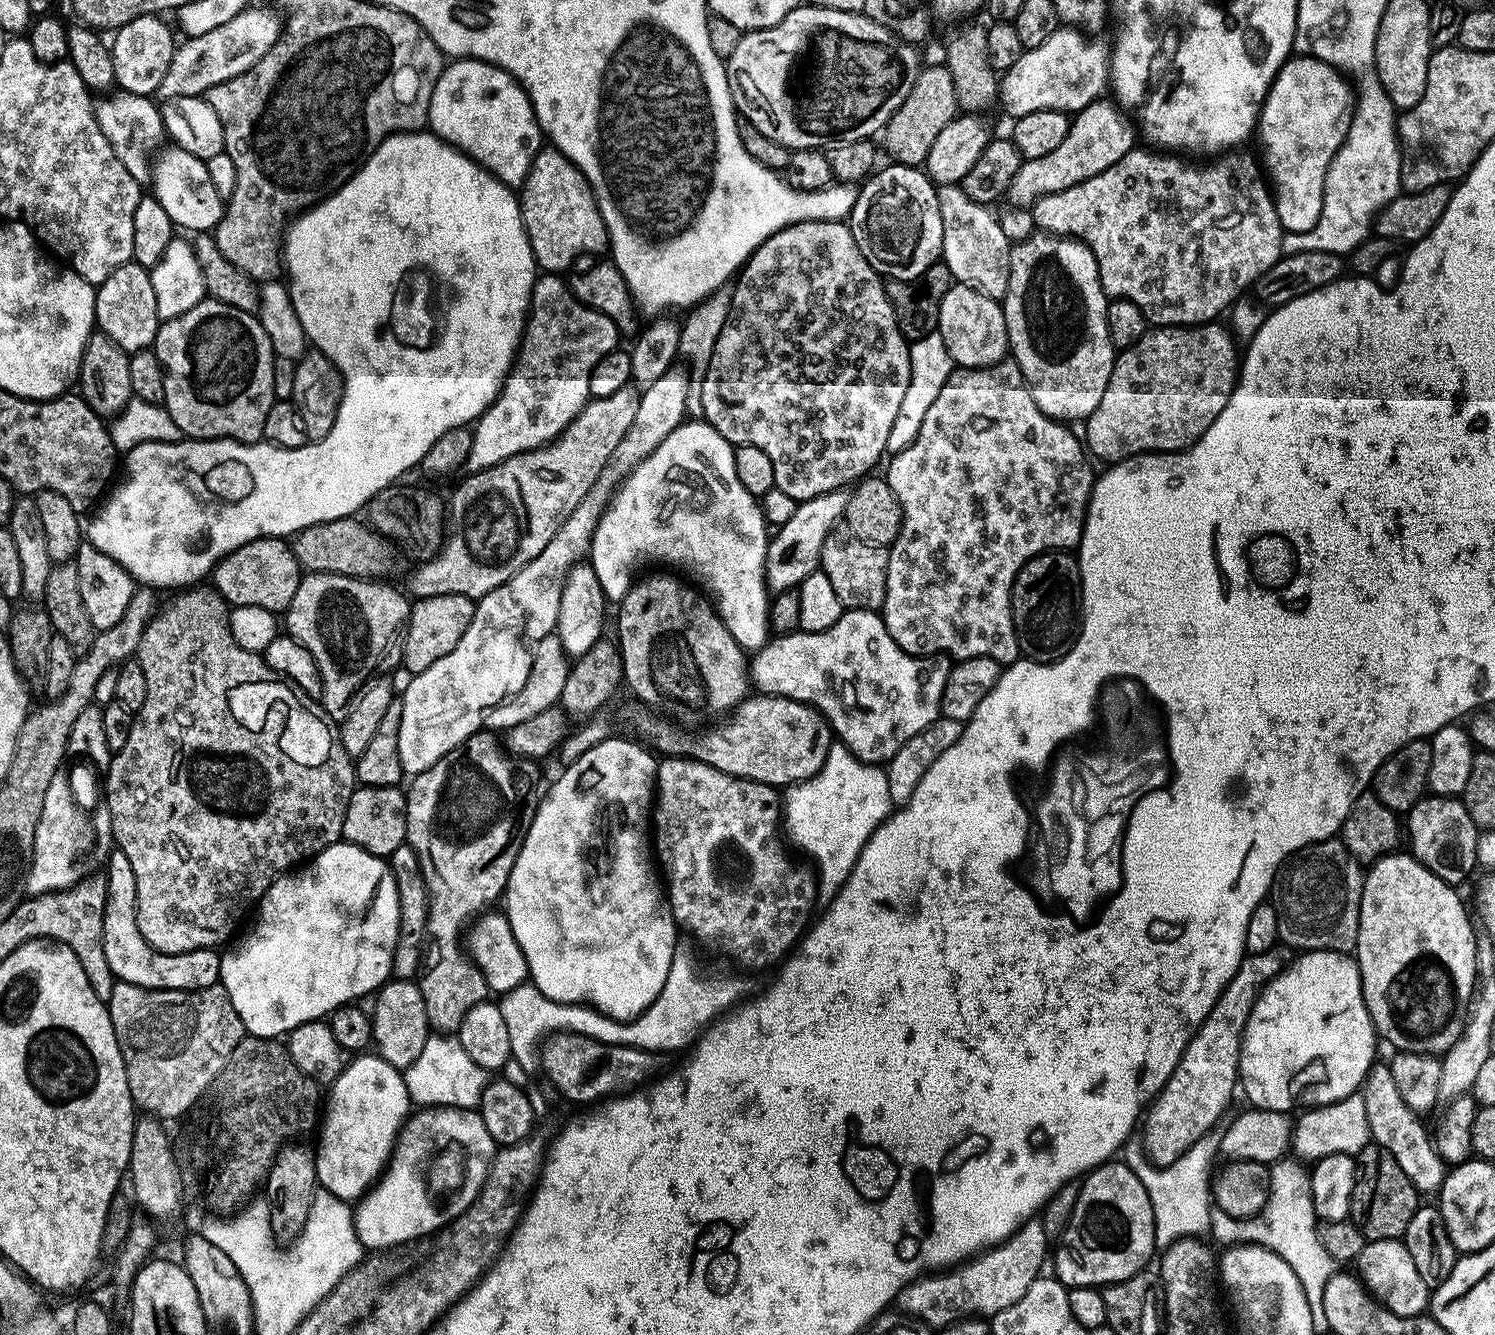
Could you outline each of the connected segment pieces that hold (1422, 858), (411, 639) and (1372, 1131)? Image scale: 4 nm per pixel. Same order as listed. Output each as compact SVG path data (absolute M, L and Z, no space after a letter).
M1429 795L1419 800L1406 814L1406 840L1412 843L1411 855L1447 884L1460 886L1478 868L1478 829L1463 799Z
M424 594L420 601L411 605L408 613L408 623L404 636L404 665L403 671L415 674L434 666L438 658L446 658L454 646L466 634L470 622L476 613L476 604L471 596L459 596L458 594Z
M1373 1063L1362 1085L1362 1095L1366 1106L1366 1122L1368 1123L1369 1137L1375 1143L1382 1145L1390 1154L1394 1154L1394 1162L1406 1170L1406 1178L1414 1182L1416 1191L1421 1194L1439 1193L1440 1186L1446 1175L1446 1165L1436 1152L1433 1141L1428 1138L1424 1124L1412 1113L1398 1094L1398 1086L1394 1083L1394 1076L1387 1063Z

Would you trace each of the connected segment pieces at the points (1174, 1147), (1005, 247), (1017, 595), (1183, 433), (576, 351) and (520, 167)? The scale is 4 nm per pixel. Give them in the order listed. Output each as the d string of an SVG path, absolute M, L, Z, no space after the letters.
M1273 950L1245 955L1234 978L1230 978L1226 990L1222 990L1218 1002L1214 1002L1210 1014L1192 1035L1178 1066L1164 1083L1164 1089L1151 1101L1143 1117L1142 1128L1144 1124L1144 1152L1155 1167L1169 1168L1186 1149L1209 1135L1231 1102L1232 1091L1238 1088L1240 1040L1244 1036L1250 1010L1261 988L1274 979L1286 964L1278 953Z
M942 184L936 189L941 204L942 238L944 251L942 263L952 271L953 281L977 288L990 299L1000 302L1008 290L1008 258L1010 241L1004 233L999 219L991 216L982 204L968 200L959 184Z
M1053 550L1051 552L1040 552L1034 558L1030 558L1022 566L1022 570L1016 575L1016 580L1012 584L1012 621L1016 627L1016 641L1021 653L1027 659L1035 660L1037 664L1053 664L1055 660L1061 660L1074 646L1076 639L1080 637L1080 626L1082 623L1082 593L1080 591L1080 566L1077 557L1068 550Z
M1220 322L1195 326L1156 326L1144 333L1134 346L1123 349L1113 359L1110 382L1102 394L1102 402L1088 416L1086 448L1100 460L1123 462L1142 452L1182 452L1191 448L1215 422L1226 406L1238 380L1237 341Z
M544 274L532 287L532 302L524 326L524 338L520 341L514 367L500 396L474 424L472 449L467 463L469 469L473 468L473 473L479 474L486 468L496 468L508 462L511 456L531 453L555 440L588 403L590 374L594 366L598 366L598 358L617 351L616 339L621 339L622 333L615 322L591 304L584 304L571 287L567 283L563 284L560 279L556 274Z
M456 58L445 67L430 98L428 124L431 131L444 143L459 148L465 156L475 160L481 168L487 168L497 180L509 186L523 185L532 160L542 147L542 129L527 92L510 73L502 71L494 64L487 64L484 60Z

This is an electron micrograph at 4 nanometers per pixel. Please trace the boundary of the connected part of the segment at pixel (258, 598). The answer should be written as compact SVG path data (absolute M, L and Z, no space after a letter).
M265 538L251 540L238 550L228 553L211 573L210 580L217 592L229 605L262 606L266 610L280 614L290 606L300 585L302 569L296 561L291 547L283 539Z

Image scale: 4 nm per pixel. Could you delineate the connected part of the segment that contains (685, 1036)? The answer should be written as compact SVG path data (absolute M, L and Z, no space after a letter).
M525 982L514 990L503 993L498 1003L502 1010L502 1018L506 1018L506 1030L510 1034L512 1060L524 1068L534 1069L538 1064L536 1036L542 1035L544 1031L551 1034L557 1030L567 1030L600 1040L603 1044L622 1044L660 1054L663 1048L680 1048L684 1043L687 1045L710 1020L710 1016L647 1016L645 1012L631 1022L611 1020L591 1006L560 1004L557 1000L546 998L531 982Z

